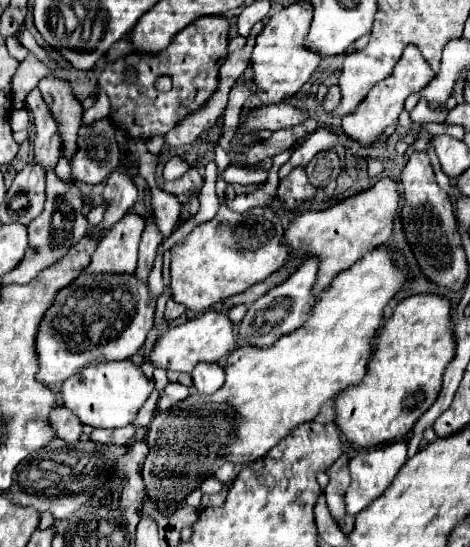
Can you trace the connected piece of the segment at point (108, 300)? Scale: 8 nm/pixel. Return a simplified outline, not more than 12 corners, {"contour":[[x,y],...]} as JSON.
{"contour":[[83,272],[39,326],[37,380],[131,358],[157,302],[133,274]]}

